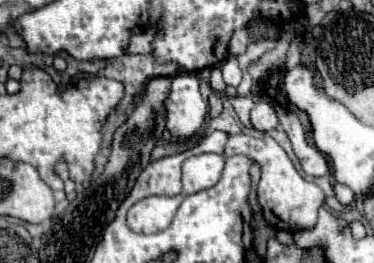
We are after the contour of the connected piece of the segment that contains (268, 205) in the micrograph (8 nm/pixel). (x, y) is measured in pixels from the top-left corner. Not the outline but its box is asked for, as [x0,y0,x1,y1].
[225,133,325,231]

